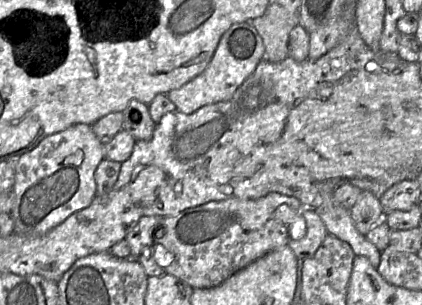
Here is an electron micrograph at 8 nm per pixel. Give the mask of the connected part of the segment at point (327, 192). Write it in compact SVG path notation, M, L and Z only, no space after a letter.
M326 180L320 183L321 203L315 211L323 220L329 234L347 242L356 256L368 258L377 268L381 251L355 228L350 210L334 199L335 189L340 182L343 181Z

